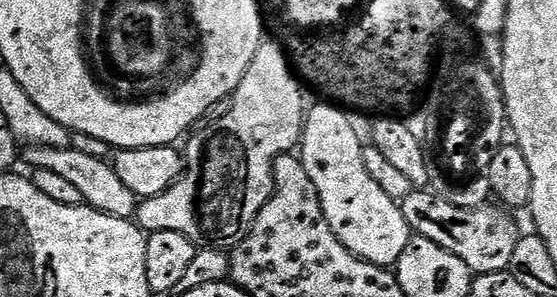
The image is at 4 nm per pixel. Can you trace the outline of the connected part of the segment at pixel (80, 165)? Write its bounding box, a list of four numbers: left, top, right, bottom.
[22,144,138,220]

